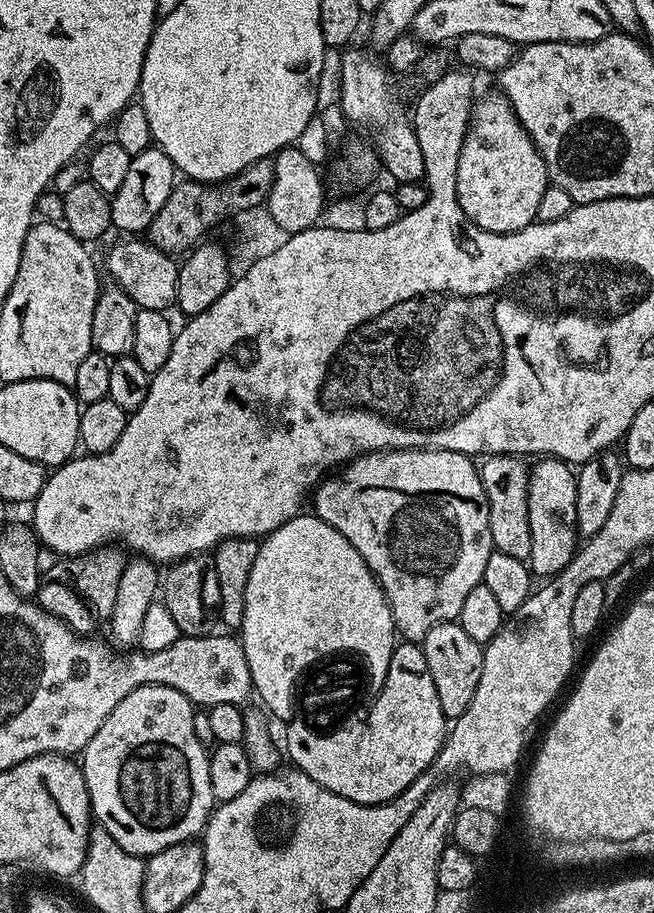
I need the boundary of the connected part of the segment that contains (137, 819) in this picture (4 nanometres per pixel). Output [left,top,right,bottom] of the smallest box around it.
[82,684,214,858]

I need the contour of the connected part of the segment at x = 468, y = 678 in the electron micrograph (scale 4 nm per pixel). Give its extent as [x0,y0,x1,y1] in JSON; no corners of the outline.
[422,622,484,721]

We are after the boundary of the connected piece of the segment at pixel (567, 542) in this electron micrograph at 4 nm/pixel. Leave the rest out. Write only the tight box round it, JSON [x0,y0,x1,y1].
[527,458,578,578]

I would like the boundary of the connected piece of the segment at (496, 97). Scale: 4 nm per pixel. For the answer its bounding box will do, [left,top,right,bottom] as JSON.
[456,90,550,232]

